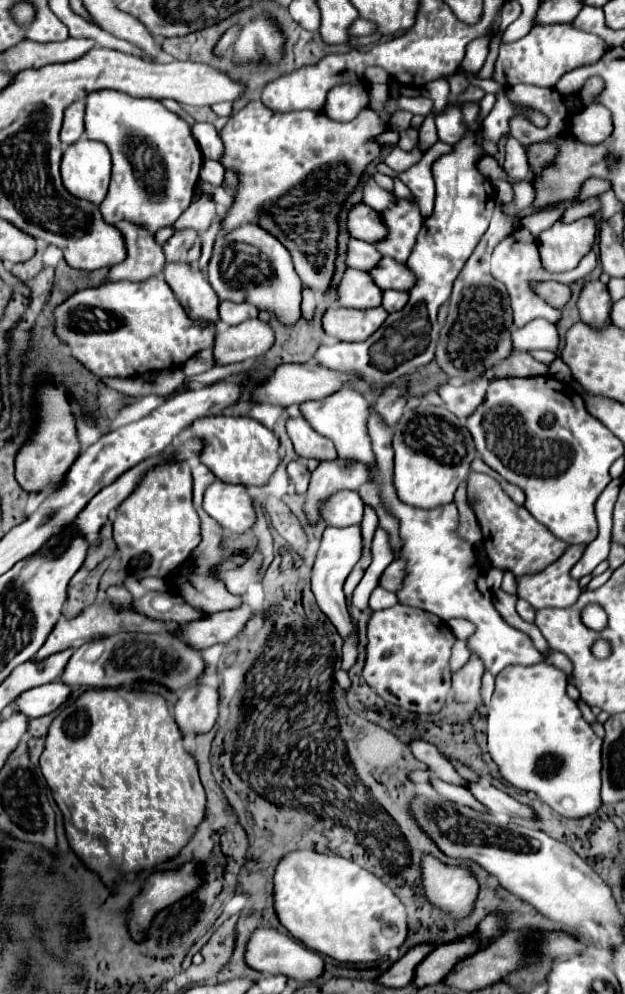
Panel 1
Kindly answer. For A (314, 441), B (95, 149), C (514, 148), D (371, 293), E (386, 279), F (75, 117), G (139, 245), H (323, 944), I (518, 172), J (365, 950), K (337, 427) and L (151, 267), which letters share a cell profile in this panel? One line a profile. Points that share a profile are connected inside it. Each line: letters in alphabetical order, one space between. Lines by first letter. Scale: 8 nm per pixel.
A
B
C I
D
E
F
G L
H J
K

